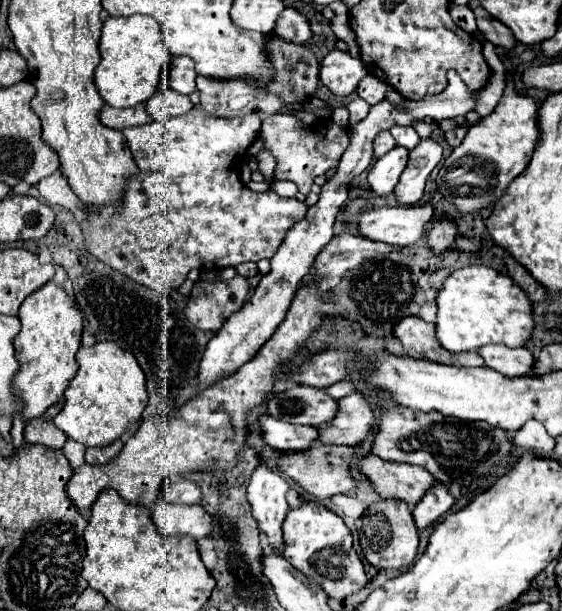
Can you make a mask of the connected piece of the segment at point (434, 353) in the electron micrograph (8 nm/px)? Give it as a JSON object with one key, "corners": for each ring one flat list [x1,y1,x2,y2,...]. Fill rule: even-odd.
{"corners":[[418,316,402,318,394,326,394,336,402,342,408,356,434,360,450,366,482,366,482,358,476,352,446,352,434,336,434,324,424,322]]}

